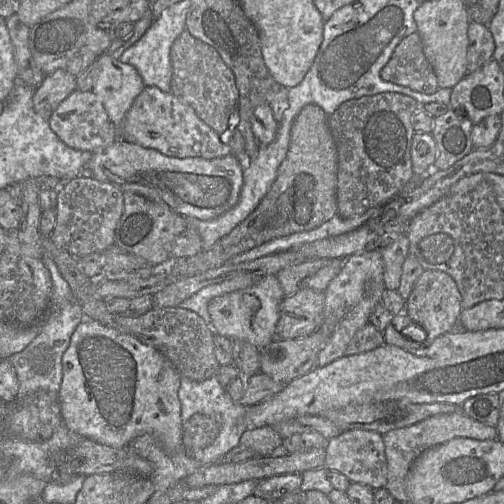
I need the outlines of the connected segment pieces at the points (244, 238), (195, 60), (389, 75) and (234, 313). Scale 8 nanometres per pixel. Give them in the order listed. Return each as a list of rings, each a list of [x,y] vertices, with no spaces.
[[[316,104],[305,105],[293,121],[286,157],[277,176],[258,206],[228,235],[209,250],[155,265],[152,274],[165,273],[169,281],[194,276],[223,265],[232,257],[271,239],[309,231],[337,214],[337,150],[328,124],[329,116]]]
[[[184,30],[171,46],[170,60],[172,65],[170,93],[190,105],[202,121],[222,136],[222,141],[230,146],[232,155],[241,163],[249,162],[251,159],[245,155],[244,141],[240,132],[238,129],[229,130],[230,117],[237,110],[239,92],[233,72],[218,52]]]
[[[417,31],[403,38],[396,46],[380,77],[423,94],[433,94],[439,89],[437,77],[424,55]]]
[[[276,275],[257,279],[250,287],[215,297],[209,302],[210,326],[215,334],[231,340],[243,340],[263,348],[275,338],[275,328],[279,319],[279,307],[285,297]]]

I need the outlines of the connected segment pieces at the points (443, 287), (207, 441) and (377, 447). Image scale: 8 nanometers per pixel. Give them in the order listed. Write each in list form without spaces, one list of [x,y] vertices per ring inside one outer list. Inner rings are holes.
[[[424,270],[418,278],[406,300],[404,313],[421,331],[419,342],[427,347],[439,336],[458,328],[462,311],[462,297],[454,279],[445,272],[438,270]]]
[[[196,413],[182,424],[183,450],[188,456],[195,458],[197,453],[215,441],[218,433],[218,424],[212,417]]]
[[[352,429],[327,440],[324,467],[345,475],[350,482],[367,485],[374,490],[385,488],[387,482],[387,461],[383,436],[378,432]]]

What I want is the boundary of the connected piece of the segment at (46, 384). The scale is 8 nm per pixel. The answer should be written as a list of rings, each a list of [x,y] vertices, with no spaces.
[[[45,258],[41,260],[51,275],[52,297],[48,312],[41,321],[42,328],[39,335],[22,352],[8,358],[19,382],[18,399],[23,399],[39,390],[59,393],[62,381],[62,356],[70,344],[75,329],[85,319],[82,307],[75,300],[68,283],[55,264]]]

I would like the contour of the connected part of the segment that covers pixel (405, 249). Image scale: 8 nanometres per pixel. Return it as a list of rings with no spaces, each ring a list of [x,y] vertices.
[[[401,235],[391,244],[381,249],[384,262],[384,286],[387,290],[397,290],[400,285],[402,267],[409,254],[409,241]]]

